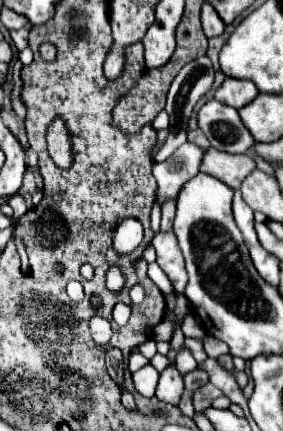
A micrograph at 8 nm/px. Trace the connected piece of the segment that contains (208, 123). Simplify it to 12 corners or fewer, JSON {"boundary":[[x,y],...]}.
{"boundary":[[217,100],[199,110],[209,144],[245,154],[255,144],[235,108]]}

